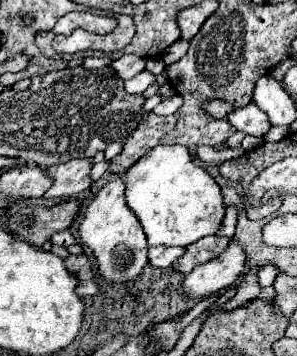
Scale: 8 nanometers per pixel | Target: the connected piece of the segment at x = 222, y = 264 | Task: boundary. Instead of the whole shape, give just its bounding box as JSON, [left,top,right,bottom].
[182,239,246,299]

